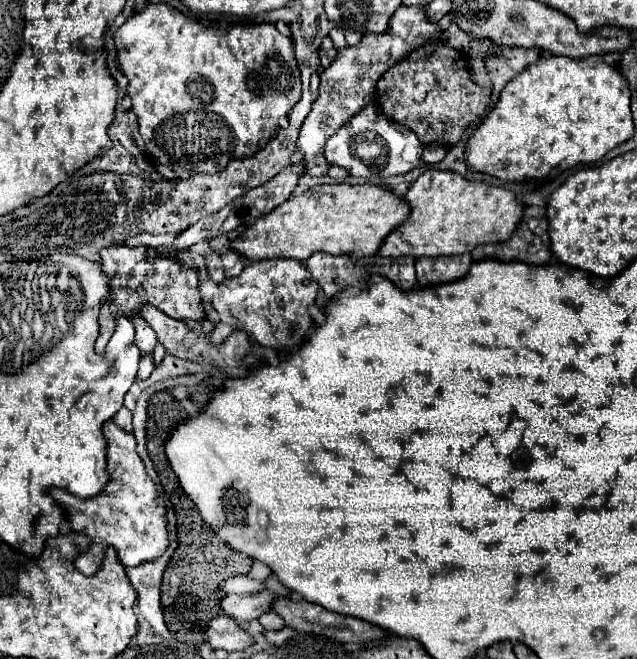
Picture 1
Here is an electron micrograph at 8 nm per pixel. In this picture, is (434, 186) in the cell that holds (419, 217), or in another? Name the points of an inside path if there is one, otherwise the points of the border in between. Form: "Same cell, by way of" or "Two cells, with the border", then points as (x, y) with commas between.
Same cell, by way of (423, 209)

